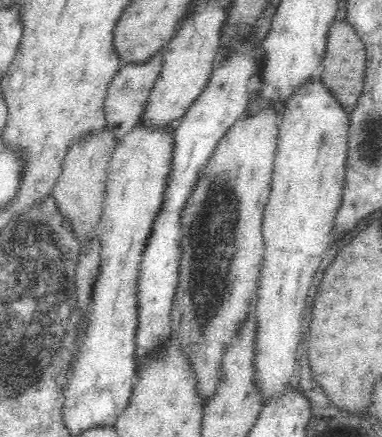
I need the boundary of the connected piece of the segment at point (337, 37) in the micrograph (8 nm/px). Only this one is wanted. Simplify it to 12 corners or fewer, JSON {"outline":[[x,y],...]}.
{"outline":[[348,21],[328,31],[322,82],[350,114],[365,83],[366,46]]}

